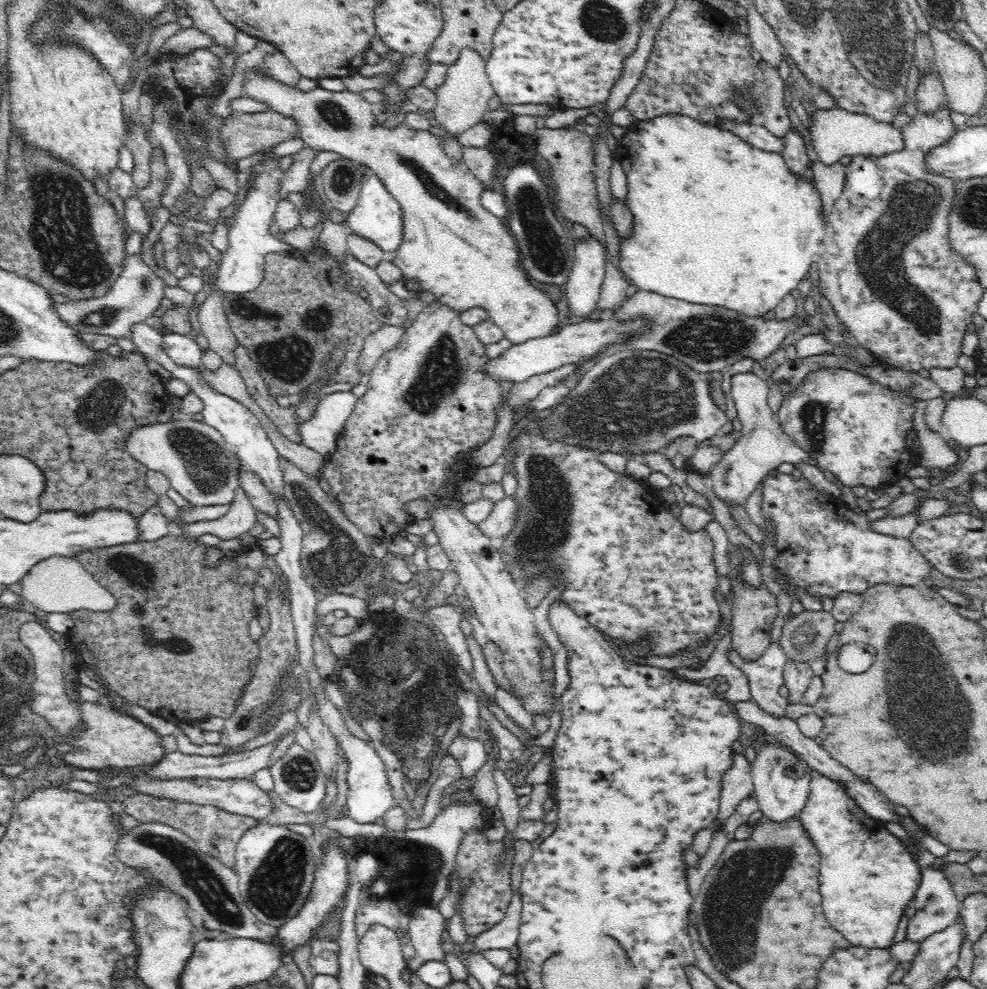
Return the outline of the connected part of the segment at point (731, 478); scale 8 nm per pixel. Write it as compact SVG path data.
M754 373L736 374L730 380L730 396L739 412L738 430L735 431L734 444L726 451L722 464L710 474L716 497L726 502L745 503L760 484L761 478L772 470L803 464L809 458L804 449L799 448L784 431L777 417L768 405L770 384Z

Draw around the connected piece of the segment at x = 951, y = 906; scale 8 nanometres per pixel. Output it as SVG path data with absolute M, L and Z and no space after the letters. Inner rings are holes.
M933 867L921 871L918 890L909 904L909 912L914 911L914 914L910 914L912 918L908 920L908 940L917 946L922 946L930 936L942 934L952 926L961 924L964 927L964 920L962 920L963 900L958 898L950 881L938 868Z

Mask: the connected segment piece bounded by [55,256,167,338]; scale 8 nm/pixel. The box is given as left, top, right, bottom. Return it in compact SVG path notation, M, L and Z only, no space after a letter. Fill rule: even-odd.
M127 256L121 275L115 280L112 288L103 297L67 301L55 304L55 311L69 327L80 331L80 334L103 334L113 337L130 337L132 327L143 323L145 318L154 315L160 301L165 297L166 283L156 276L140 257Z

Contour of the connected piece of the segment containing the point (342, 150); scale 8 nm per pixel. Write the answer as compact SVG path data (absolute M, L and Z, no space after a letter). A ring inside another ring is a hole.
M247 70L244 72L243 97L254 99L254 101L258 101L259 103L264 103L267 107L266 110L274 111L280 115L284 115L284 117L294 119L296 125L298 125L298 136L304 140L306 146L312 147L320 152L338 152L338 154L350 158L350 160L357 162L359 165L368 166L368 168L373 170L376 176L379 176L382 179L384 186L398 201L403 212L405 212L403 214L404 242L398 244L398 250L395 253L390 254L390 260L396 263L396 266L404 272L406 278L414 278L414 280L421 283L422 289L425 289L426 292L430 294L434 294L434 296L438 298L438 302L441 302L454 310L460 311L467 311L476 307L485 309L485 312L489 313L488 320L492 321L496 326L499 326L502 332L505 333L505 338L510 342L513 342L513 344L520 344L530 339L542 338L551 335L554 332L558 332L560 327L558 325L559 312L557 305L552 302L544 291L540 291L540 289L532 286L530 281L528 281L526 270L521 264L518 245L513 236L508 234L510 231L504 228L502 220L498 220L494 214L490 214L488 210L482 207L482 203L480 202L481 195L484 192L482 189L482 182L472 174L472 171L468 169L467 165L464 165L464 163L454 163L454 161L446 155L446 152L442 149L442 145L440 145L439 137L436 137L427 131L412 131L412 129L408 128L404 123L400 124L400 126L396 126L396 130L389 130L378 126L375 121L375 115L372 113L372 104L367 102L361 94L354 94L348 91L328 92L328 90L323 90L322 88L318 88L318 90L314 90L312 93L304 92L299 88L298 90L294 90L292 86L287 86L287 84L282 83L282 81L278 81L274 77L268 75L266 71L264 72L263 77L260 73L255 73L253 76L252 72L248 73Z

